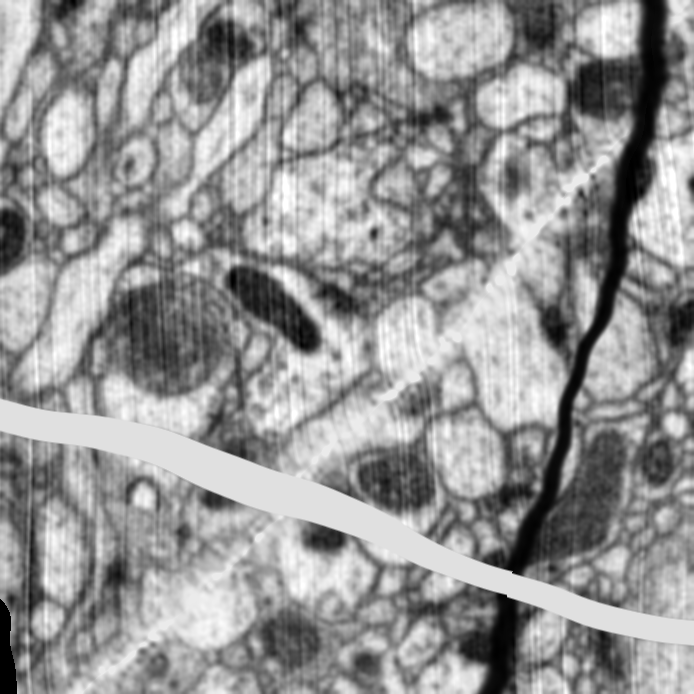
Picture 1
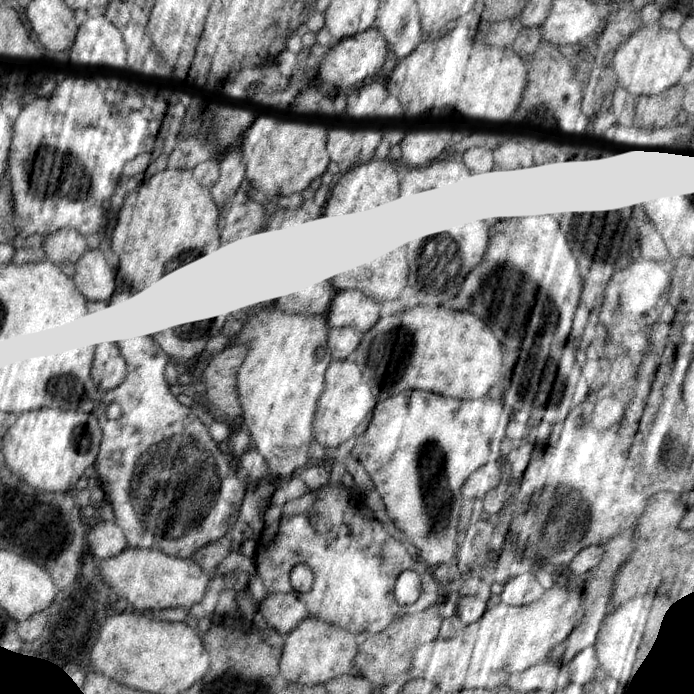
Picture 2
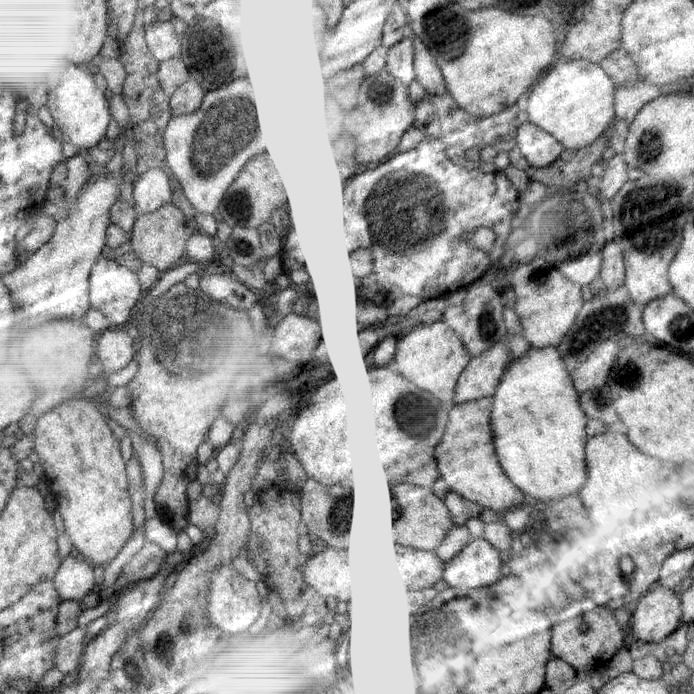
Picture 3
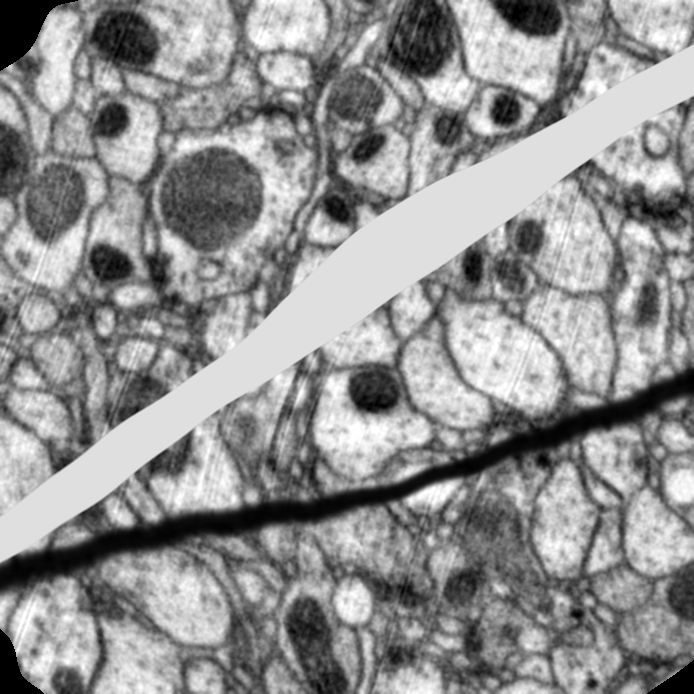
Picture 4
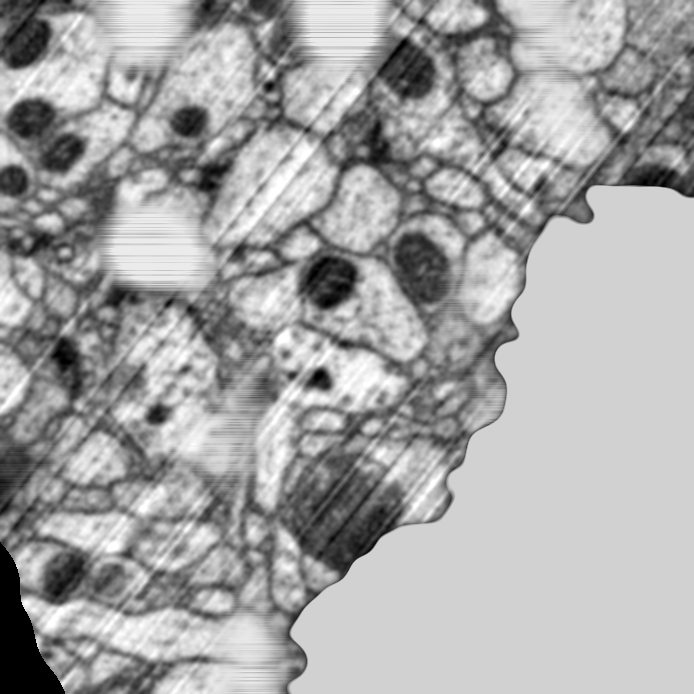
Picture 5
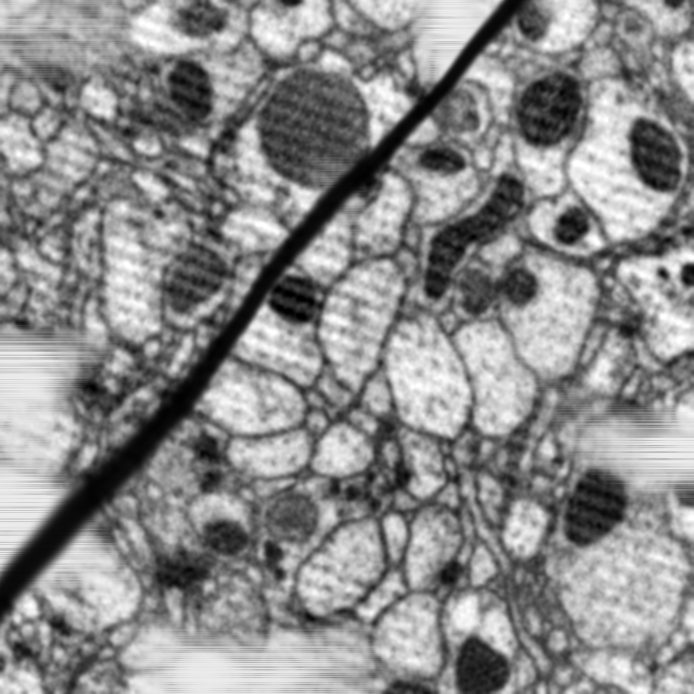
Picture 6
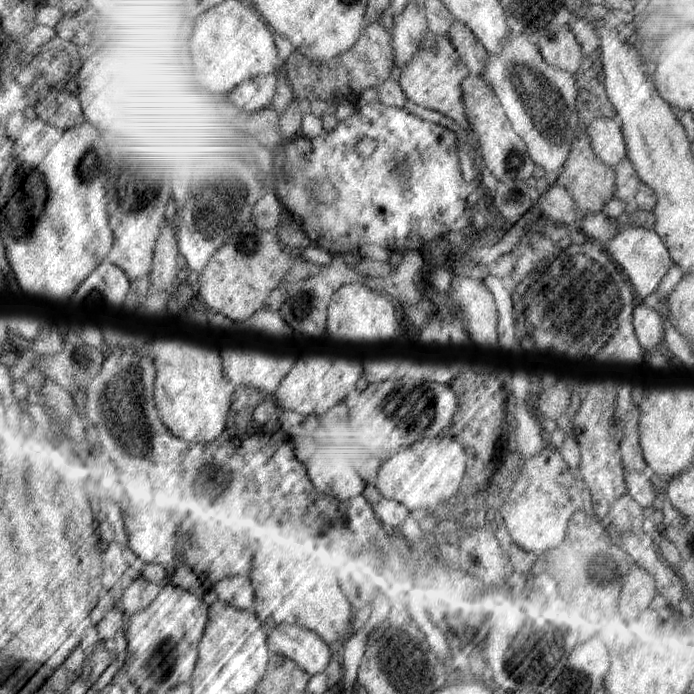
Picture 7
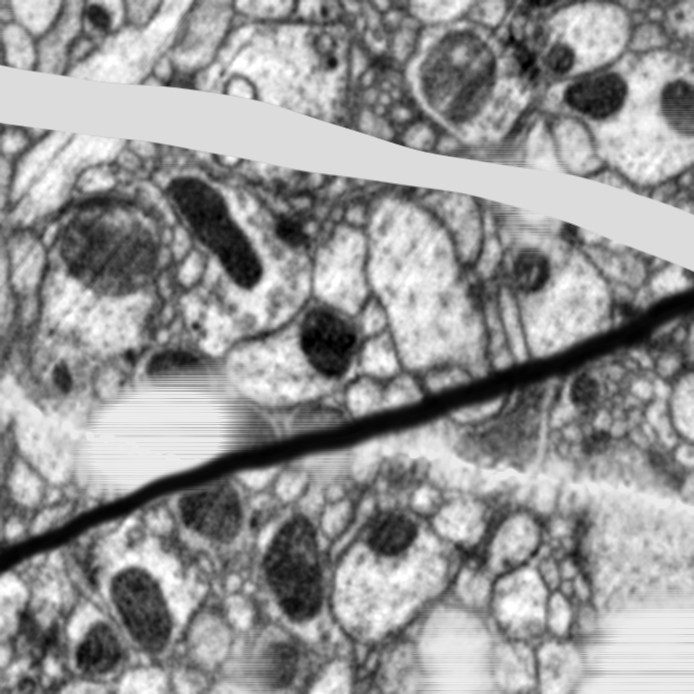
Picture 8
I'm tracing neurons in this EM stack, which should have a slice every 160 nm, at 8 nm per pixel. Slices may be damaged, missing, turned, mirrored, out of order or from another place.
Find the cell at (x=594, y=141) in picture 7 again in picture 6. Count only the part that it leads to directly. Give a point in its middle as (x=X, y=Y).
(x=98, y=96)

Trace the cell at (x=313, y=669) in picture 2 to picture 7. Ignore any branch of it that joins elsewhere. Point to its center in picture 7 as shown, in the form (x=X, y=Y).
(x=433, y=78)

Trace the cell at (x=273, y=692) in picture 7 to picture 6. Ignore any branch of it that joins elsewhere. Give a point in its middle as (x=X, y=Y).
(x=348, y=642)

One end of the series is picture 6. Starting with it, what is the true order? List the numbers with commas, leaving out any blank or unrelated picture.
6, 4, 3, 7, 5, 1, 8, 2

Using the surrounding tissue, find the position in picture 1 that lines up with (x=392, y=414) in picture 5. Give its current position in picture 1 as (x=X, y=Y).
(x=248, y=410)

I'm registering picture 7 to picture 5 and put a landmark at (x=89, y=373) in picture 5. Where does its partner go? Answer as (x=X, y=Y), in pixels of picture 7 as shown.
(x=360, y=109)

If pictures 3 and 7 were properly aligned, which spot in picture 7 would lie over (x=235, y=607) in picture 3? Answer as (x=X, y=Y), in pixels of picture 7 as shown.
(x=518, y=520)

